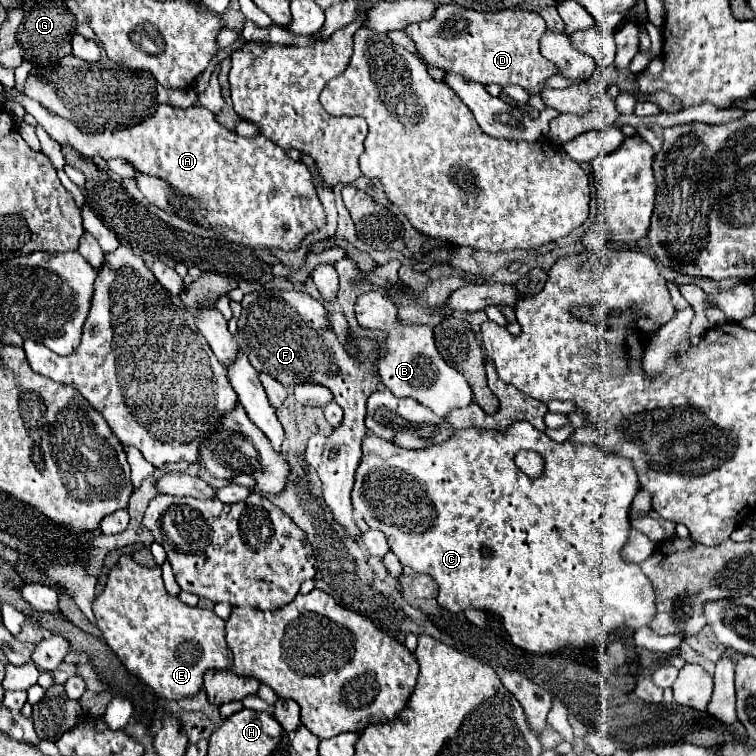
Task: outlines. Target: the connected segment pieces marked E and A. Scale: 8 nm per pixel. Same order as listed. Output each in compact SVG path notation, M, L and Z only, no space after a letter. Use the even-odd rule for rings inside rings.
M120 556L92 610L106 644L122 664L130 666L130 672L140 674L166 700L192 698L202 688L206 670L228 670L232 666L232 656L224 640L226 622L212 610L192 608L170 596L158 566L144 568L132 556Z
M4 87L5 102L12 98L18 100L56 142L60 144L68 142L82 156L98 154L104 160L122 158L130 162L138 172L162 178L174 188L174 198L170 198L170 202L178 210L186 208L186 216L180 216L180 218L194 222L202 228L210 228L230 242L236 242L248 248L280 248L284 252L294 252L300 248L302 240L310 232L316 232L326 226L326 214L318 200L312 174L300 160L288 158L288 154L280 146L276 146L272 140L264 136L252 136L252 138L238 136L236 132L224 128L216 120L216 116L204 106L190 106L182 110L168 104L160 104L150 118L146 118L144 122L132 128L116 130L116 132L84 134L70 120L54 116L38 102Z

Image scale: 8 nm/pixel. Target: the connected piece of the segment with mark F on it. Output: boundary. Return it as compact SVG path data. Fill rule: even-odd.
M264 290L264 292L250 292L242 300L242 314L238 320L238 346L240 350L248 356L250 364L258 372L266 372L274 376L278 382L282 382L286 388L292 388L292 384L298 382L312 382L312 384L322 384L326 386L332 394L334 400L342 406L344 410L344 420L342 424L325 437L315 434L308 440L306 448L306 462L318 472L322 480L322 498L324 504L330 508L334 522L338 522L344 528L344 534L352 540L360 538L360 530L352 518L352 502L350 502L350 490L354 484L354 472L358 468L358 460L362 456L360 442L362 436L366 436L366 426L364 426L364 416L366 416L366 400L368 396L378 390L378 372L374 372L374 356L378 356L378 342L366 340L366 338L352 338L354 344L358 344L358 360L350 360L346 352L342 352L342 346L338 340L334 340L334 334L330 332L328 324L308 324L308 294L306 292L284 292L284 290Z

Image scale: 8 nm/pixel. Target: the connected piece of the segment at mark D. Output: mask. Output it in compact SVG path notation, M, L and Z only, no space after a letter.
M458 4L438 6L430 20L406 26L408 36L416 42L420 58L442 70L458 72L466 80L480 84L520 84L530 92L540 92L540 84L556 74L538 50L540 38L546 32L546 22L540 14L522 10L500 10L500 12L474 12Z

